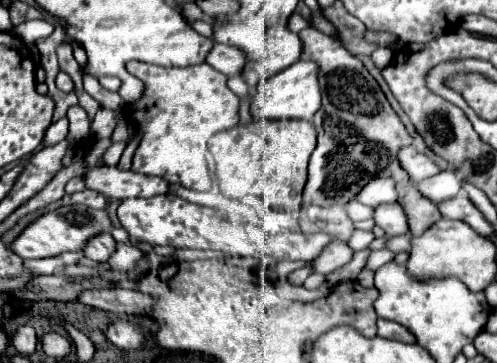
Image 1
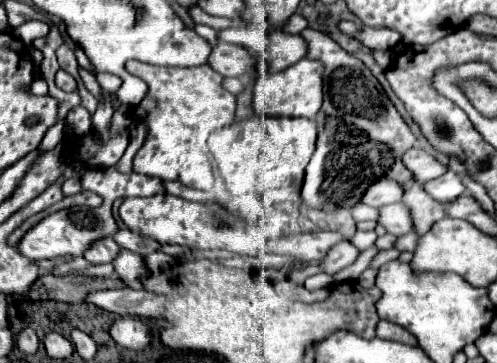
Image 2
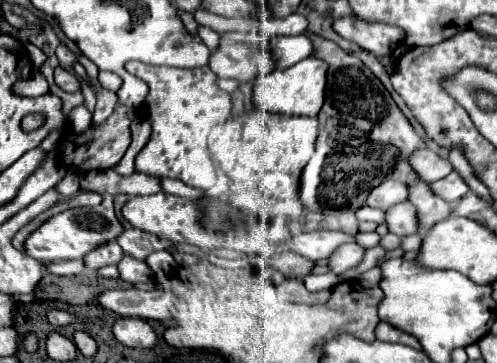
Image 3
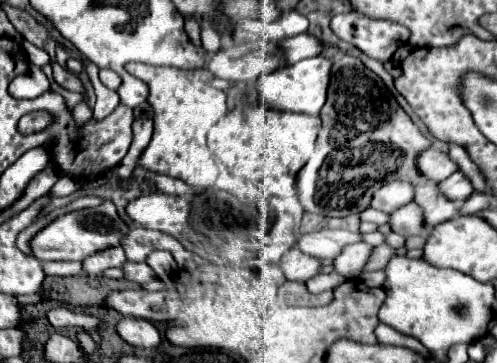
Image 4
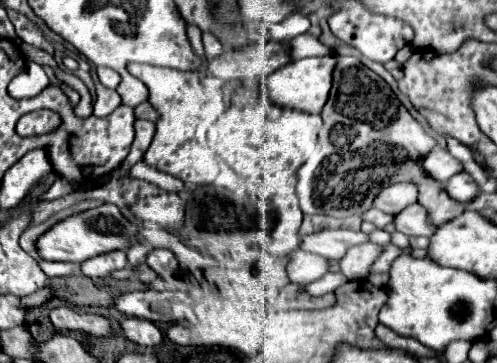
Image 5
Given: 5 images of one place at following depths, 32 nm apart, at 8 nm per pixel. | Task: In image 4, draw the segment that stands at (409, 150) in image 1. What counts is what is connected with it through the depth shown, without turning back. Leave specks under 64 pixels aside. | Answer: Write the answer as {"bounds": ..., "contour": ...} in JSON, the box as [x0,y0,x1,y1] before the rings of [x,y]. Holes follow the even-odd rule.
{"bounds":[416,148,458,182],"contour":[[[428,148],[416,156],[416,168],[420,170],[420,174],[424,178],[428,178],[432,182],[440,182],[458,170],[456,164],[446,154],[442,154],[440,150],[432,150],[432,148]]]}

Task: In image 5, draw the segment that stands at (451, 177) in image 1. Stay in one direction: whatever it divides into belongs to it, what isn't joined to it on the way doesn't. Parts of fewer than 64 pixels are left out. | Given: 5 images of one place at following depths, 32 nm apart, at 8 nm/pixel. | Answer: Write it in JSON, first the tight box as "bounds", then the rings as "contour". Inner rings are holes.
{"bounds":[444,172,478,204],"contour":[[[458,172],[456,176],[452,176],[452,180],[444,182],[444,192],[448,196],[452,196],[454,200],[466,204],[468,200],[472,200],[476,196],[478,186],[474,184],[474,180],[466,172]]]}

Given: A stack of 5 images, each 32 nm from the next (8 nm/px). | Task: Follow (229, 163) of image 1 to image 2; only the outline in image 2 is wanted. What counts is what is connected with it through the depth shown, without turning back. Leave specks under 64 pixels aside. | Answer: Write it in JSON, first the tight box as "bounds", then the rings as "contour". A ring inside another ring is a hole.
{"bounds":[208,116,316,206],"contour":[[[254,116],[254,118],[248,118],[244,122],[236,122],[228,128],[216,130],[208,138],[208,148],[210,148],[210,152],[218,164],[218,172],[224,180],[228,194],[232,194],[232,196],[242,196],[246,192],[268,194],[268,196],[274,196],[276,200],[288,200],[296,206],[300,204],[304,170],[306,170],[306,164],[314,152],[314,144],[316,144],[314,120],[288,120],[288,118],[268,120],[266,116]]]}

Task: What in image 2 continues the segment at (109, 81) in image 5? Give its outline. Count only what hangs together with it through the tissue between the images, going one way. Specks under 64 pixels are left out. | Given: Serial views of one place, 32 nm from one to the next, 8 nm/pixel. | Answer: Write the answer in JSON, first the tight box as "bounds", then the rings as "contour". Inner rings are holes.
{"bounds":[96,74,120,92],"contour":[[[100,74],[96,76],[100,86],[106,90],[106,92],[116,92],[120,88],[120,78],[118,76],[112,76],[112,74]]]}

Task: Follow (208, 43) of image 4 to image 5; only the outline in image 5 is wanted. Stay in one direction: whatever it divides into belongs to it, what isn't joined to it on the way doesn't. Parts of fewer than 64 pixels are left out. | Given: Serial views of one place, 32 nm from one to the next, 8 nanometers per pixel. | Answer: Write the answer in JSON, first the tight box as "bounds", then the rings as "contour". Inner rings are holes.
{"bounds":[202,32,224,60],"contour":[[[204,32],[202,42],[204,42],[204,50],[206,50],[206,60],[212,60],[212,56],[218,56],[224,50],[220,40],[212,32]]]}

